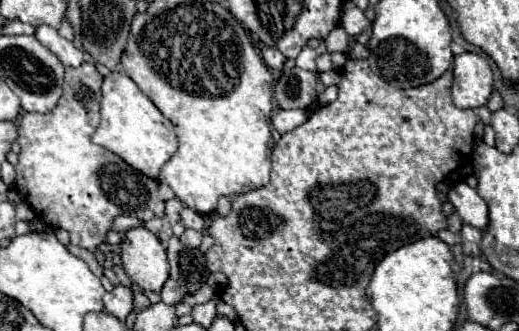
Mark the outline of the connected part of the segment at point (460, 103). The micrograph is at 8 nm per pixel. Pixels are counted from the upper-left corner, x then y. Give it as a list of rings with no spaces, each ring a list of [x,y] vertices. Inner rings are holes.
[[[462,53],[454,57],[452,101],[460,109],[476,109],[488,103],[494,75],[488,61],[478,53]]]

